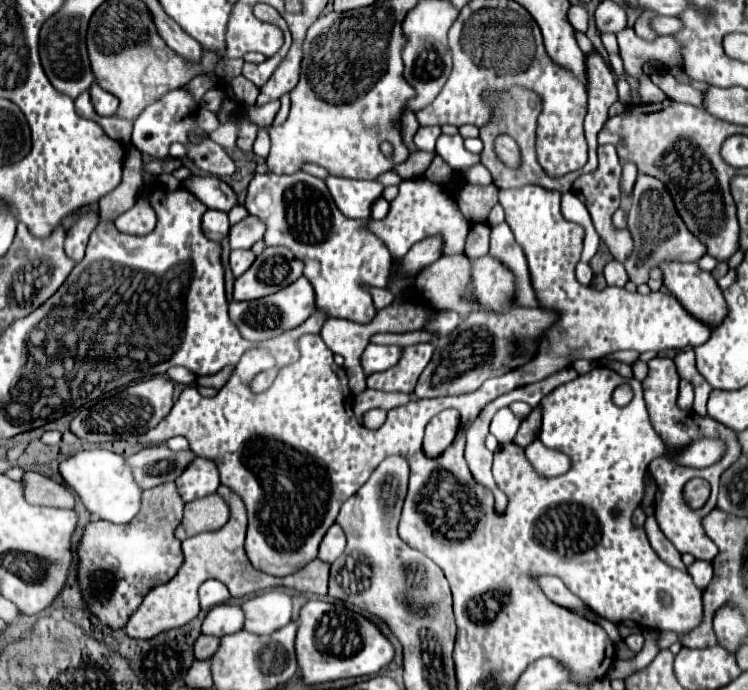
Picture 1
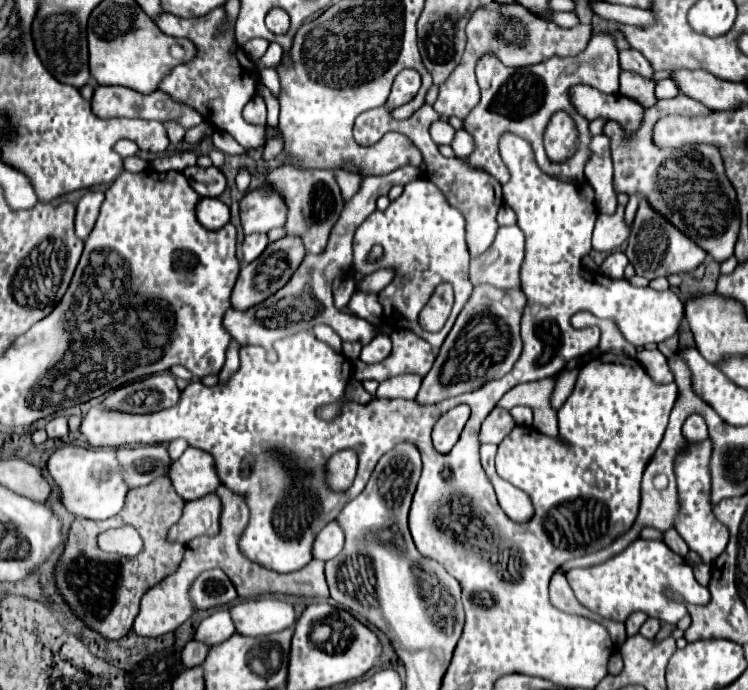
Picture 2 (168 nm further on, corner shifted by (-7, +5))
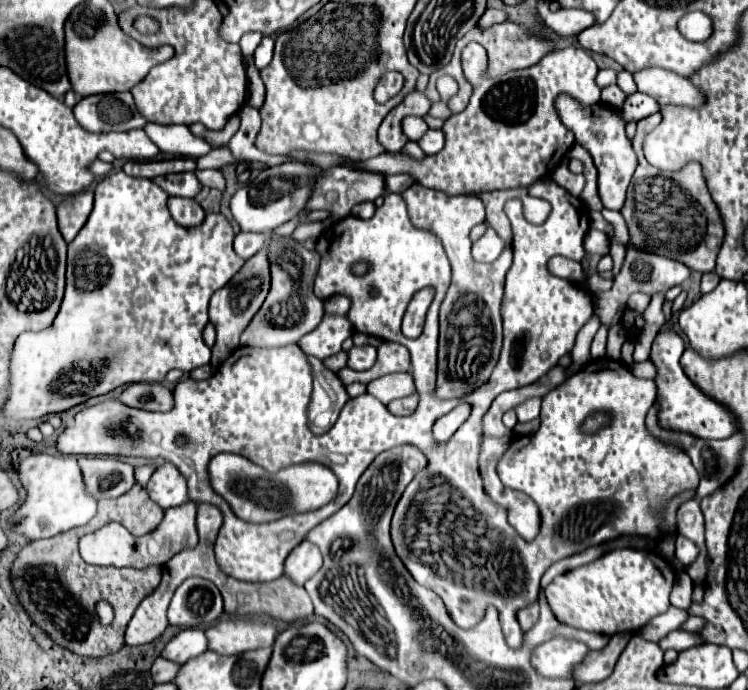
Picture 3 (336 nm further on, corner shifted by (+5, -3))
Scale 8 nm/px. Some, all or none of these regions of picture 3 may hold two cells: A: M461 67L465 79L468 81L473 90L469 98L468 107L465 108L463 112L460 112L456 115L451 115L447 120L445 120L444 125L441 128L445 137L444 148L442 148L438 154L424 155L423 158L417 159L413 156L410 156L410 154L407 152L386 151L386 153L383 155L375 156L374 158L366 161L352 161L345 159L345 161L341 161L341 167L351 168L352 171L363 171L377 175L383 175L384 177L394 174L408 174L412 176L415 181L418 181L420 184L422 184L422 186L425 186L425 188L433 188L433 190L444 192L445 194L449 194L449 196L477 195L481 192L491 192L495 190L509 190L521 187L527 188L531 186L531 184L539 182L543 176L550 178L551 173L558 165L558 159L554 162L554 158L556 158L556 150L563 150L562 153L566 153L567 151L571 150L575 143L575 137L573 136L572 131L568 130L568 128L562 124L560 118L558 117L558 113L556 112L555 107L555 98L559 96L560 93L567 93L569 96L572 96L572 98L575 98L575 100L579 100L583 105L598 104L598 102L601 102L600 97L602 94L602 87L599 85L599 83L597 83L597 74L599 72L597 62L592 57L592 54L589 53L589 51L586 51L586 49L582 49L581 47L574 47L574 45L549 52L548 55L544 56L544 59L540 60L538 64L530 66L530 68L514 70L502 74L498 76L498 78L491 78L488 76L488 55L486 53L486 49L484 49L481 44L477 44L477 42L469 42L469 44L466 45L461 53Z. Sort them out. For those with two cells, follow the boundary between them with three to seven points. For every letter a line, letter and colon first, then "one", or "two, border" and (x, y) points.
A: one

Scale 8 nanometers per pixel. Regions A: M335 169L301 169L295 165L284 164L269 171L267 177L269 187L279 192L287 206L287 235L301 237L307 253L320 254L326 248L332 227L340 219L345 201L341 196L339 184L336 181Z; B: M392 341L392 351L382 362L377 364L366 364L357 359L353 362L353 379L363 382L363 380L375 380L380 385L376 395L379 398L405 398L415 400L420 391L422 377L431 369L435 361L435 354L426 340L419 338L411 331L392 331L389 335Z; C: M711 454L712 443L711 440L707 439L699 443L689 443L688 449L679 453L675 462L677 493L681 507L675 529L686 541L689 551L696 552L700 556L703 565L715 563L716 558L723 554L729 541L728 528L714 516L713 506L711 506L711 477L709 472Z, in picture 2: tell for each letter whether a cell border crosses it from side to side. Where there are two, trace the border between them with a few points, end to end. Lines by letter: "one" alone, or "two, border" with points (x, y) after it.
A: one
B: two, border (422, 376), (410, 373), (398, 374), (384, 379), (380, 383)
C: one

